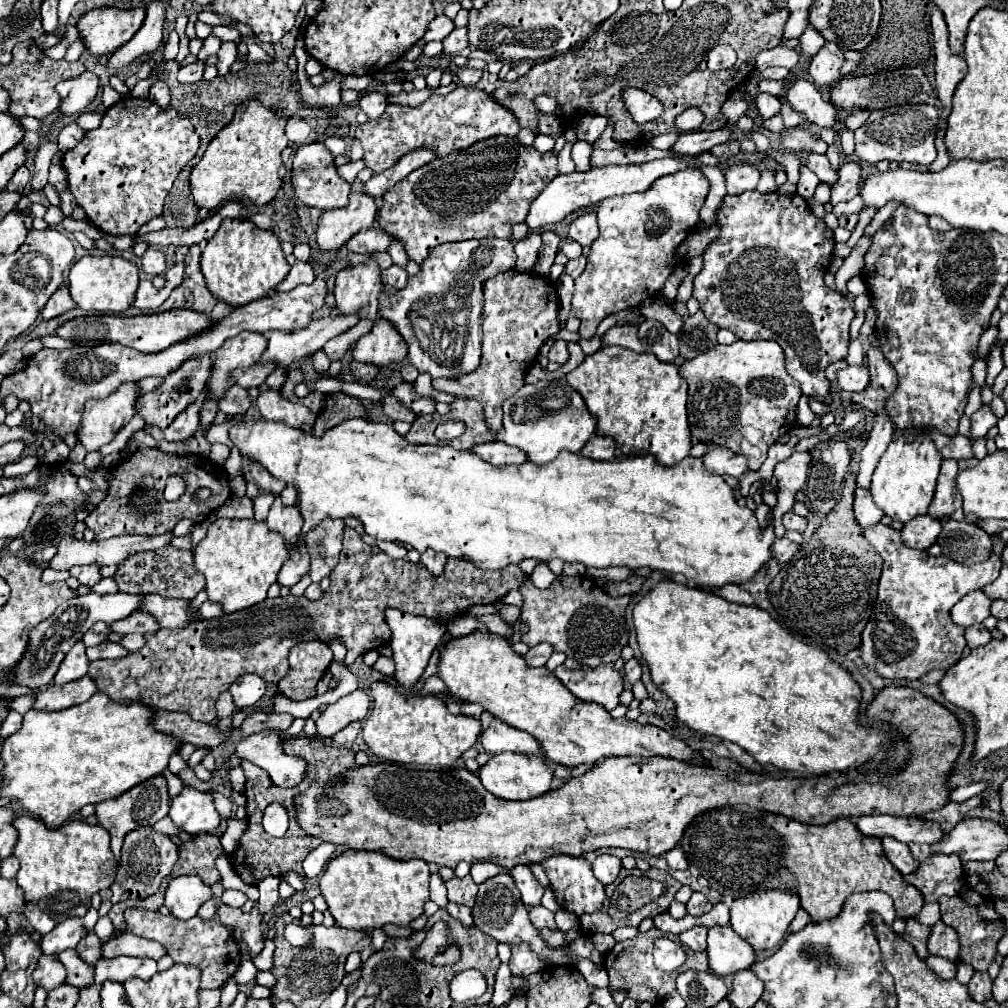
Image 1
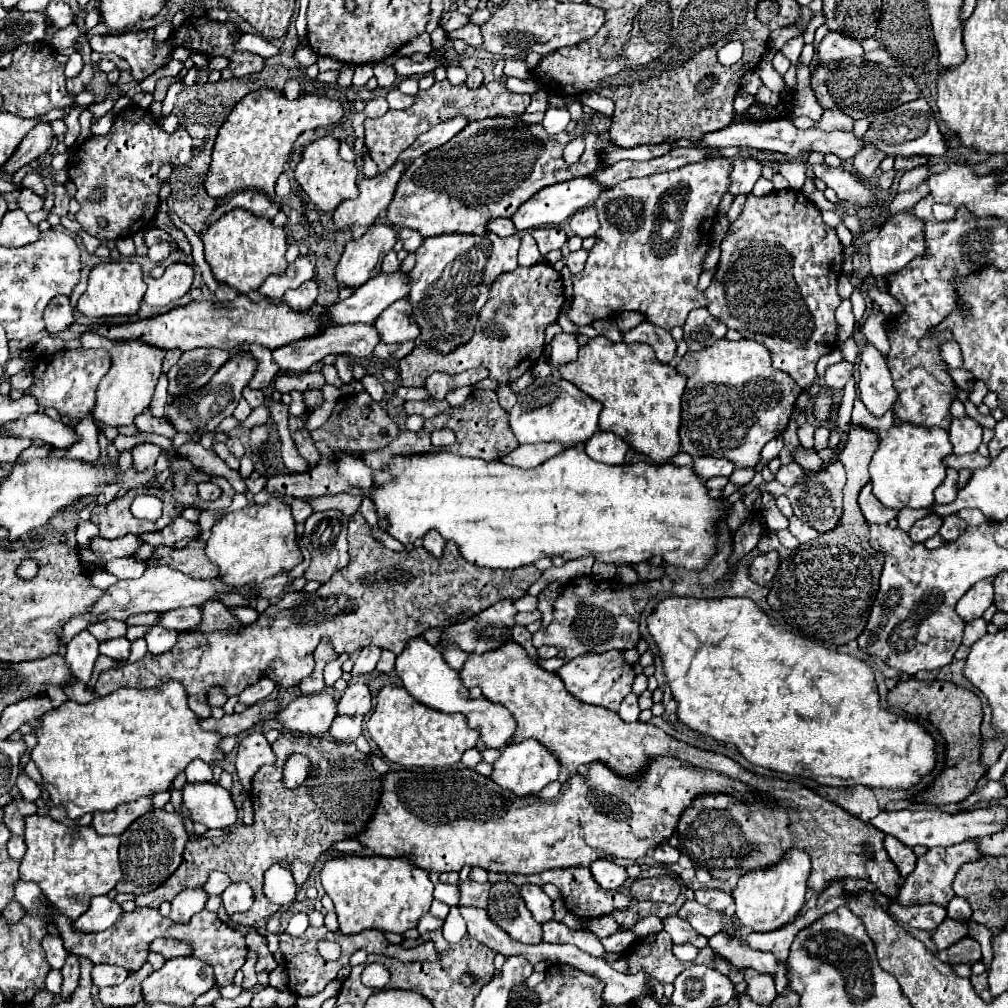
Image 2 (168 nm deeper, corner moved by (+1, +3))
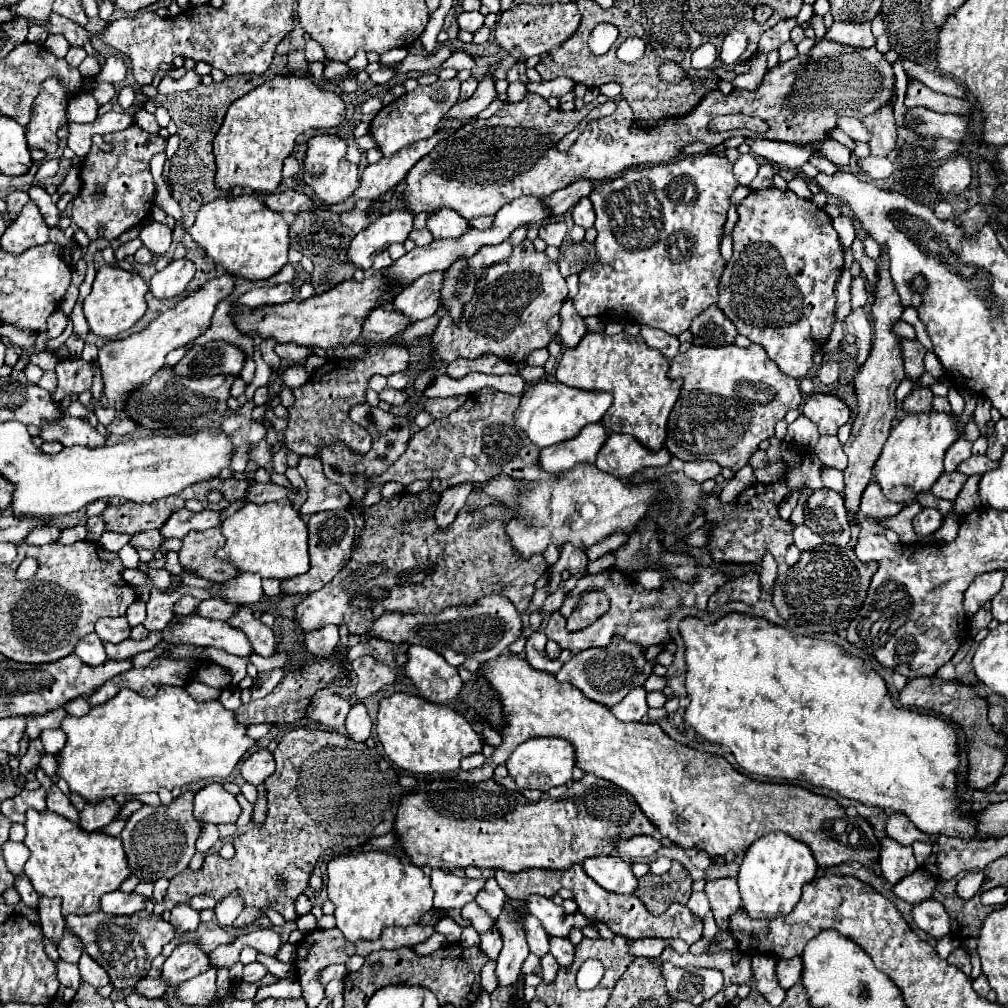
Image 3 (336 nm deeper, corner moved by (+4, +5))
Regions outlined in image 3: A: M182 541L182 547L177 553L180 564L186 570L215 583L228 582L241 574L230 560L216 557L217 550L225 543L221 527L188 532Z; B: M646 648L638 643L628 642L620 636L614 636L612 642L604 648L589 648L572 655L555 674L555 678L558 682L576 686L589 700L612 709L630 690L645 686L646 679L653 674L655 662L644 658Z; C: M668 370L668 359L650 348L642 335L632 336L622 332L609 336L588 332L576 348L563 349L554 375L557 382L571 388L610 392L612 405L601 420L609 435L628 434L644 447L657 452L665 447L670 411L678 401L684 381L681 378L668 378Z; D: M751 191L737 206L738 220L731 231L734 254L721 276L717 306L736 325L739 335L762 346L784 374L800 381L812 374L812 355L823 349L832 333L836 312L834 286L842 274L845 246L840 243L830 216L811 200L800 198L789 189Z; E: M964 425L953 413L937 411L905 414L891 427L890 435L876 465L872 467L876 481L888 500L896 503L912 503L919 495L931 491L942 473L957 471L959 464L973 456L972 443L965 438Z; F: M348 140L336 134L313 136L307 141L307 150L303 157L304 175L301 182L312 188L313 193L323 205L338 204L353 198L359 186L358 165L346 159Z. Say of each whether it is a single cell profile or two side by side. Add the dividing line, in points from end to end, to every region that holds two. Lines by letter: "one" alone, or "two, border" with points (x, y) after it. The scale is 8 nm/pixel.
A: one
B: one
C: one
D: one
E: two, border (958, 422), (959, 438), (944, 452), (944, 472)
F: one

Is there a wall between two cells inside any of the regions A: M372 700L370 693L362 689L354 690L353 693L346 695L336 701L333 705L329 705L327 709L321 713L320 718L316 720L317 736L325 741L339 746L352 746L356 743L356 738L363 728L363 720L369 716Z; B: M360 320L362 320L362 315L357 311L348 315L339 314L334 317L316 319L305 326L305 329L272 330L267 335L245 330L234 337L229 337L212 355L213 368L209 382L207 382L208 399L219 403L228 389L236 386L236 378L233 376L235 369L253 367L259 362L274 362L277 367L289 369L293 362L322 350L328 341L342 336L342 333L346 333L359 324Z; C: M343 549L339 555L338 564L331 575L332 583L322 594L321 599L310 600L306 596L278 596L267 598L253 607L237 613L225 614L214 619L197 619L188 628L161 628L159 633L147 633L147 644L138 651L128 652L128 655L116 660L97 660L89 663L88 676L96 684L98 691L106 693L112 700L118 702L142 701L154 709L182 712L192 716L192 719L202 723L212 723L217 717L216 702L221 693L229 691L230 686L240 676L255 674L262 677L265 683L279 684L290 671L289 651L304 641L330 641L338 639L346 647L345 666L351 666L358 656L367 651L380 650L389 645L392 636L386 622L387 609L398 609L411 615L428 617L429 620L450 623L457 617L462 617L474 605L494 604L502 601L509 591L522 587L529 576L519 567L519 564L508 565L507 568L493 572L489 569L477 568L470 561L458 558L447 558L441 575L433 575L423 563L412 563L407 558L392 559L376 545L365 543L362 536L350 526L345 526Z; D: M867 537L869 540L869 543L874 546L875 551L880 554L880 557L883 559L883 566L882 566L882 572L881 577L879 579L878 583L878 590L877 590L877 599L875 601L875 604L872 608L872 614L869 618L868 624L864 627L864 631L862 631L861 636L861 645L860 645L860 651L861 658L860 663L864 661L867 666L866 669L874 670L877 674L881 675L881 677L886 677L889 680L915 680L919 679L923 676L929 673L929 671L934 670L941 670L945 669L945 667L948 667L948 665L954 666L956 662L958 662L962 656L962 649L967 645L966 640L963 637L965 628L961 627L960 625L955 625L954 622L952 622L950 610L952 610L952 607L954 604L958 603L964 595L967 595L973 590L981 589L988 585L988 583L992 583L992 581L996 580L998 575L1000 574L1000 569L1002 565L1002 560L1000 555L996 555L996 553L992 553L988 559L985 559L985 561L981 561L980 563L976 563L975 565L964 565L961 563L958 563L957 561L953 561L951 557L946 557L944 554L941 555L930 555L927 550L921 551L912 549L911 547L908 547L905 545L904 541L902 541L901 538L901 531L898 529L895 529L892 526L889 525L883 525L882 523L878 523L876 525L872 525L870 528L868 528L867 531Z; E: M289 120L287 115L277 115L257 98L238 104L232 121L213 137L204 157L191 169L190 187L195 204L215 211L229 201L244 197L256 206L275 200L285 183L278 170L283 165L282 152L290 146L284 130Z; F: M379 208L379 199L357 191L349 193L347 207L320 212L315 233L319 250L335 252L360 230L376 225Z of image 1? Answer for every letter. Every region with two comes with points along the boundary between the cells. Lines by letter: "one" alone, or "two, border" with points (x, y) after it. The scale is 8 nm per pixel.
A: two, border (361, 721), (353, 720), (338, 730), (330, 740)
B: two, border (267, 334), (267, 342), (259, 358), (260, 361)
C: one
D: one
E: one
F: one

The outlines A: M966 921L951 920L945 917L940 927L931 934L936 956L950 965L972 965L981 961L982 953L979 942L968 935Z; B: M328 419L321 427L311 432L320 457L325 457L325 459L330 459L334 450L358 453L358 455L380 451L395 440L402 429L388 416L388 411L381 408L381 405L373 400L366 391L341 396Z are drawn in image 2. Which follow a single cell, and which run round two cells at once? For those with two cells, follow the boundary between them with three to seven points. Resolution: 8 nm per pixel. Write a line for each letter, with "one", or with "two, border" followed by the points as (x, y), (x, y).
A: two, border (967, 935), (952, 943), (937, 952)
B: one

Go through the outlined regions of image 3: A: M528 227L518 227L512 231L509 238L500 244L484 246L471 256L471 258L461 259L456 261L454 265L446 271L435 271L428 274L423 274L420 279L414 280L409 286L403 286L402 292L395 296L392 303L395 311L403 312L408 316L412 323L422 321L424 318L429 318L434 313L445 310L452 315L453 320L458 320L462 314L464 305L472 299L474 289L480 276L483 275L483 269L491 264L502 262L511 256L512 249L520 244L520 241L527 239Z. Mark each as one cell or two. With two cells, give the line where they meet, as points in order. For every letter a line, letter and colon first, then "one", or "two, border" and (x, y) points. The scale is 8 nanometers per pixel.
A: two, border (445, 271), (440, 291), (440, 306), (442, 309)

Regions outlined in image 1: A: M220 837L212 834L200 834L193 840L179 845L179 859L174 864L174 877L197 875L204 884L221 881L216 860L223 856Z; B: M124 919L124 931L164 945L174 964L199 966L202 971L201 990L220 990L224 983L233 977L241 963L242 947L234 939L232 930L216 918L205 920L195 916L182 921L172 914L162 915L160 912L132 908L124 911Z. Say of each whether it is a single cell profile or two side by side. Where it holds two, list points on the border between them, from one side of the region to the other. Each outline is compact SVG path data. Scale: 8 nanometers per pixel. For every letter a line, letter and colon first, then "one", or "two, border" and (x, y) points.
A: one
B: one

